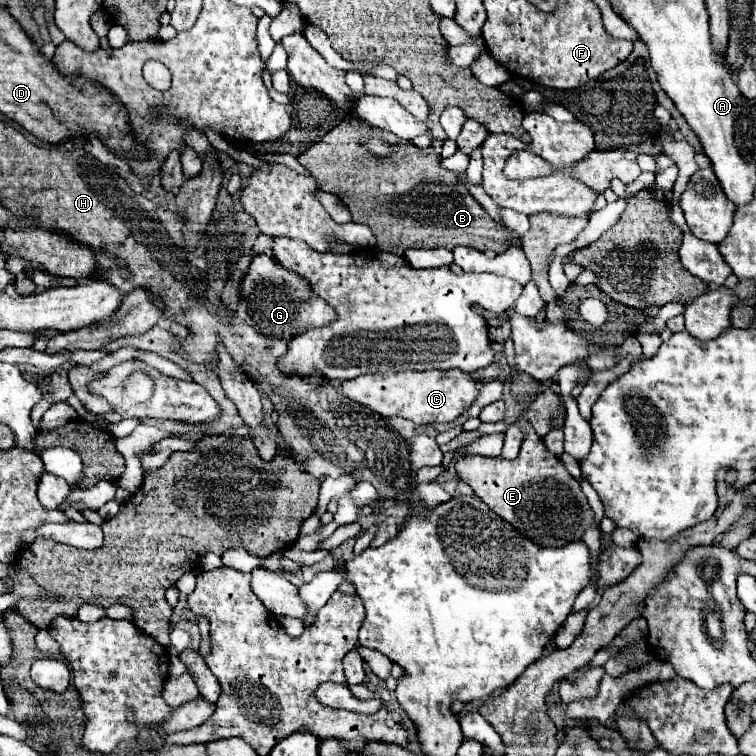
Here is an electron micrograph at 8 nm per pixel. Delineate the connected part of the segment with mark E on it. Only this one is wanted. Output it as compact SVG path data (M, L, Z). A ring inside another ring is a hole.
M520 410L516 418L524 434L518 458L506 460L502 456L490 458L466 454L456 462L456 472L490 510L510 522L522 536L538 546L562 548L570 542L582 540L586 530L594 526L594 512L582 494L580 482L570 476L558 456L546 450L542 438L536 434L524 412L526 410Z

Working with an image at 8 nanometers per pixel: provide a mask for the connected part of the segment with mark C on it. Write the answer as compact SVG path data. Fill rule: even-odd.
M452 370L452 372L384 372L384 374L366 374L336 386L336 392L378 412L380 416L400 416L412 420L416 426L450 422L464 414L474 398L478 396L478 386L470 374Z

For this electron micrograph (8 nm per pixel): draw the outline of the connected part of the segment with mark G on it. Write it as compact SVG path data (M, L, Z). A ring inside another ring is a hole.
M256 254L252 258L248 272L240 282L238 298L246 302L248 316L254 320L254 328L258 328L258 332L284 340L290 340L310 328L322 328L338 318L334 308L314 294L304 278L300 278L296 272L290 272L288 268L282 268L274 256L266 254Z

